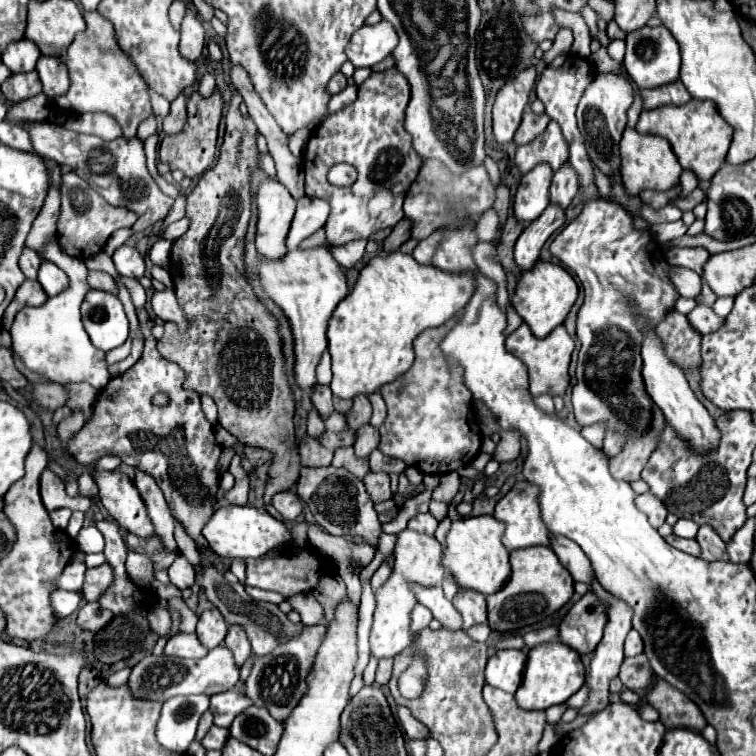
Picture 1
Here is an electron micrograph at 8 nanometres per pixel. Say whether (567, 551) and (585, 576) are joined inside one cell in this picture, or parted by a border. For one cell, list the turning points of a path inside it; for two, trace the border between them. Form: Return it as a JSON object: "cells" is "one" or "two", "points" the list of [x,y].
{"cells":"one","points":[[576,563]]}

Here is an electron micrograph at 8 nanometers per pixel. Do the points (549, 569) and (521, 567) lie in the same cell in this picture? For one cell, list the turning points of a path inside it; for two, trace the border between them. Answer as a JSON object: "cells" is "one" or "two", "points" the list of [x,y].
{"cells":"one","points":[[549,564]]}

